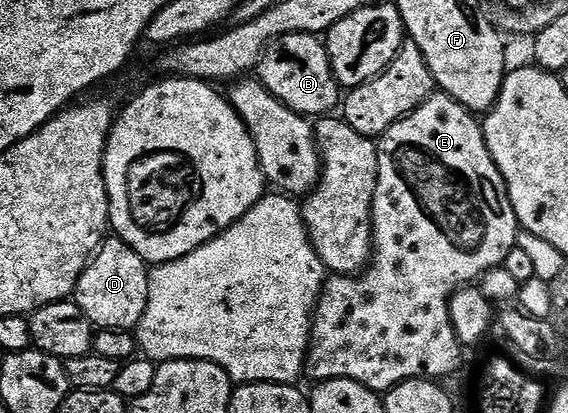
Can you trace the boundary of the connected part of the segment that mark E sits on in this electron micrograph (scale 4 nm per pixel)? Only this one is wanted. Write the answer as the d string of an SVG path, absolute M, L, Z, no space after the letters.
M434 92L426 102L419 104L415 112L406 118L400 118L389 131L382 134L377 142L377 183L375 184L375 200L373 201L373 257L369 265L356 276L333 276L321 290L321 297L311 314L309 331L309 353L305 356L304 373L317 378L318 383L336 378L350 378L363 384L368 390L384 392L392 386L399 385L412 378L428 378L438 380L448 374L458 373L457 365L461 362L463 347L455 336L455 328L449 315L449 297L463 286L476 283L491 268L505 265L507 252L517 249L517 232L519 223L515 216L515 208L509 199L503 176L491 156L485 143L485 131L472 110L463 108L451 96Z

